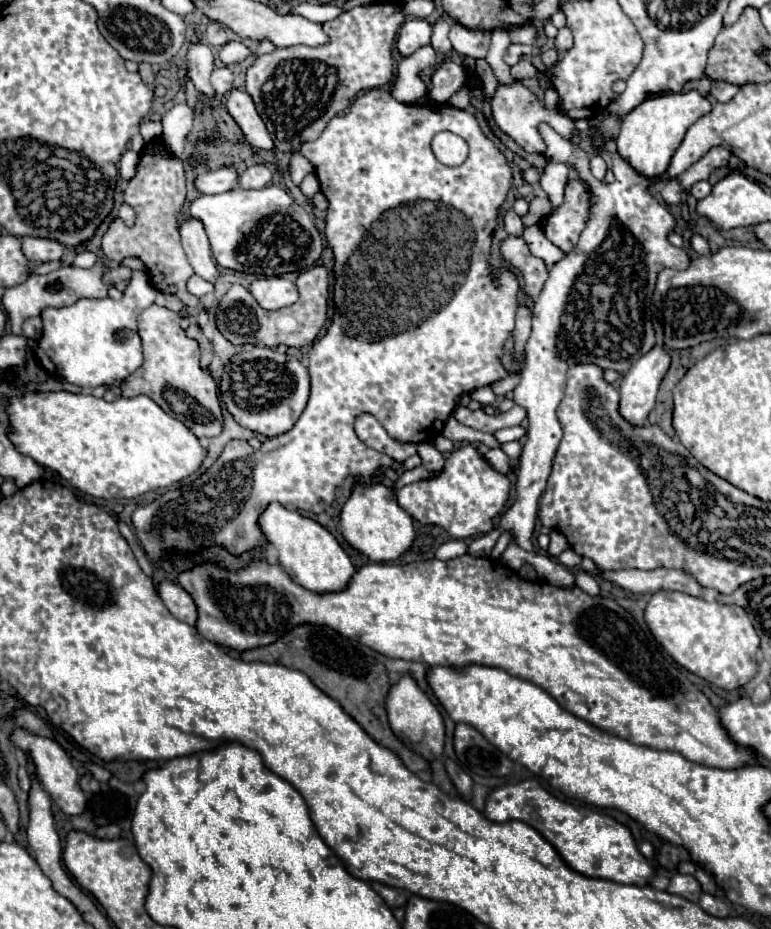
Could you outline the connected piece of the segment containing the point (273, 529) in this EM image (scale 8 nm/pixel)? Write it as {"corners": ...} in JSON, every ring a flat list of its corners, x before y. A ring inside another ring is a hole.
{"corners":[[280,502,268,504,260,514,260,530,266,540,278,550,280,566,290,574,290,578,312,592,336,592,342,590,354,574,354,566,348,554,342,550,338,540,322,528,316,520,302,516,296,510,284,508]]}

